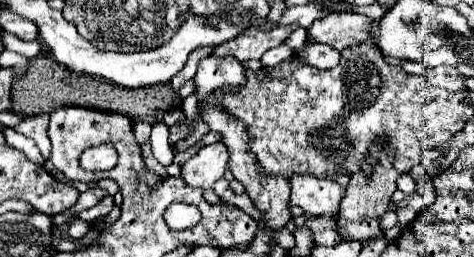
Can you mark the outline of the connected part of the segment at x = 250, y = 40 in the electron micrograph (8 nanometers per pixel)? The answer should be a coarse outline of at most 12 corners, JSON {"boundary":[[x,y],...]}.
{"boundary":[[279,25],[253,31],[213,55],[233,55],[241,63],[261,59],[265,51],[279,47],[297,25]]}

